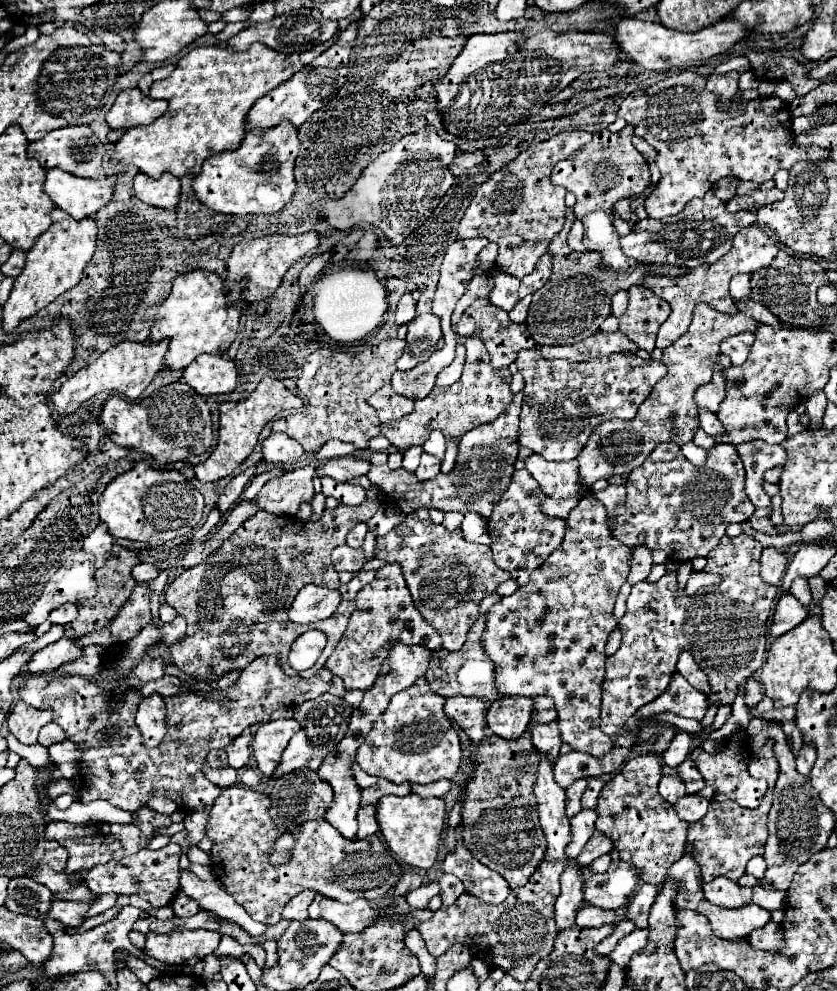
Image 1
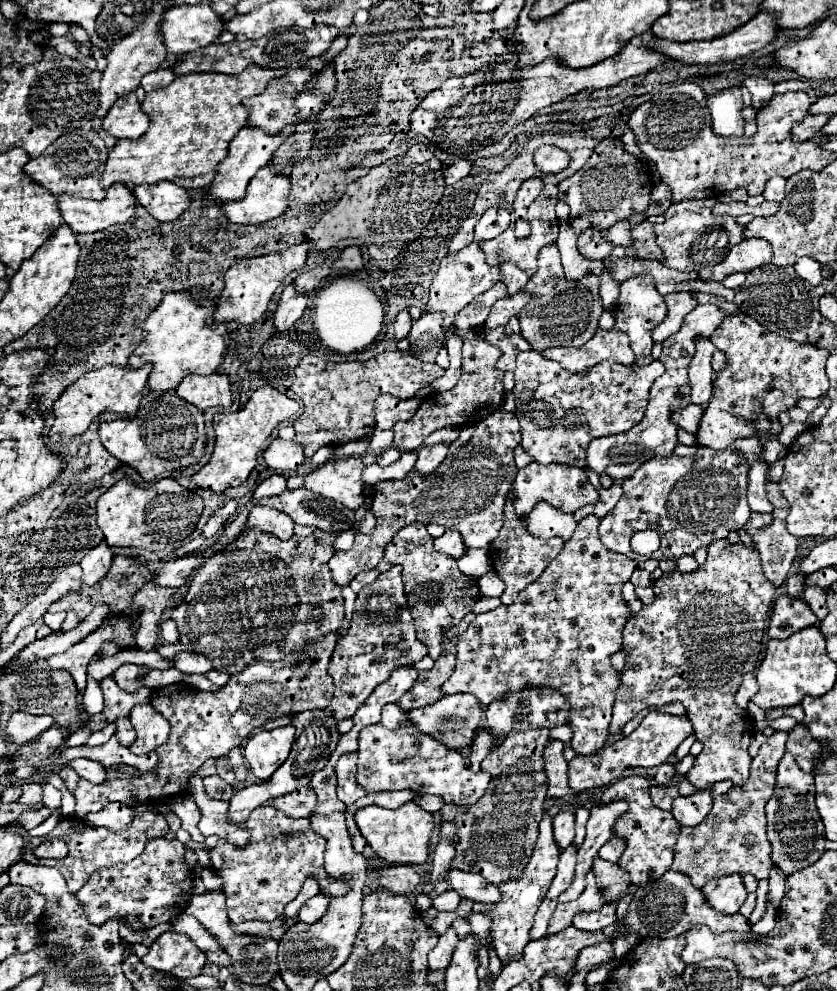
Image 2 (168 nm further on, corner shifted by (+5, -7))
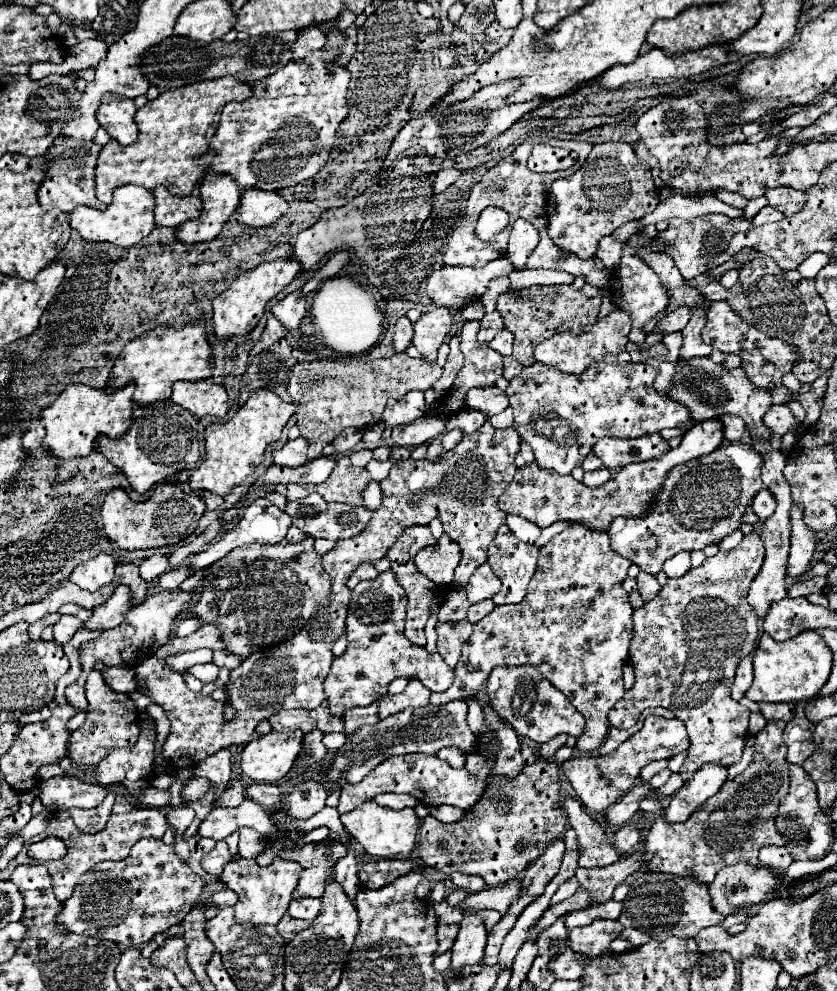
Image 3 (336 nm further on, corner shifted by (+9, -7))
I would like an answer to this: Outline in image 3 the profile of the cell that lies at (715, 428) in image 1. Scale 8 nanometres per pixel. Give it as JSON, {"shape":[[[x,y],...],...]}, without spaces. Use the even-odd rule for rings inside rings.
{"shape":[[[537,362],[515,376],[505,390],[515,414],[513,428],[533,448],[541,468],[569,474],[583,464],[599,438],[639,438],[663,428],[679,428],[691,418],[687,408],[653,388],[655,376],[653,366],[633,362],[599,362],[583,374],[563,374]]]}

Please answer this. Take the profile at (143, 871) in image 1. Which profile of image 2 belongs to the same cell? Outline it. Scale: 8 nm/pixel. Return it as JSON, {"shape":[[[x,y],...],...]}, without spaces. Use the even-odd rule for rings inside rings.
{"shape":[[[159,838],[151,840],[151,844],[147,844],[147,852],[135,860],[95,870],[87,884],[77,892],[79,902],[87,908],[89,920],[93,924],[103,924],[105,920],[119,916],[135,928],[141,918],[143,928],[153,928],[155,924],[169,922],[179,916],[193,894],[193,870],[185,864],[183,854],[185,848],[179,840]]]}

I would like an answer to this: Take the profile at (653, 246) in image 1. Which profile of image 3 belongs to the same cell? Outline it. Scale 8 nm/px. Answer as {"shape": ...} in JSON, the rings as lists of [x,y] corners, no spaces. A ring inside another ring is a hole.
{"shape":[[[713,214],[713,216],[705,216],[705,218],[695,218],[695,220],[681,220],[681,218],[673,218],[669,220],[669,228],[665,232],[659,232],[659,240],[667,246],[665,252],[675,260],[677,268],[681,270],[685,280],[691,280],[699,274],[703,274],[707,270],[707,264],[719,256],[723,250],[727,250],[727,244],[731,242],[733,234],[741,232],[741,230],[749,230],[751,228],[751,220],[747,220],[745,216],[741,218],[727,218],[723,214]]]}

